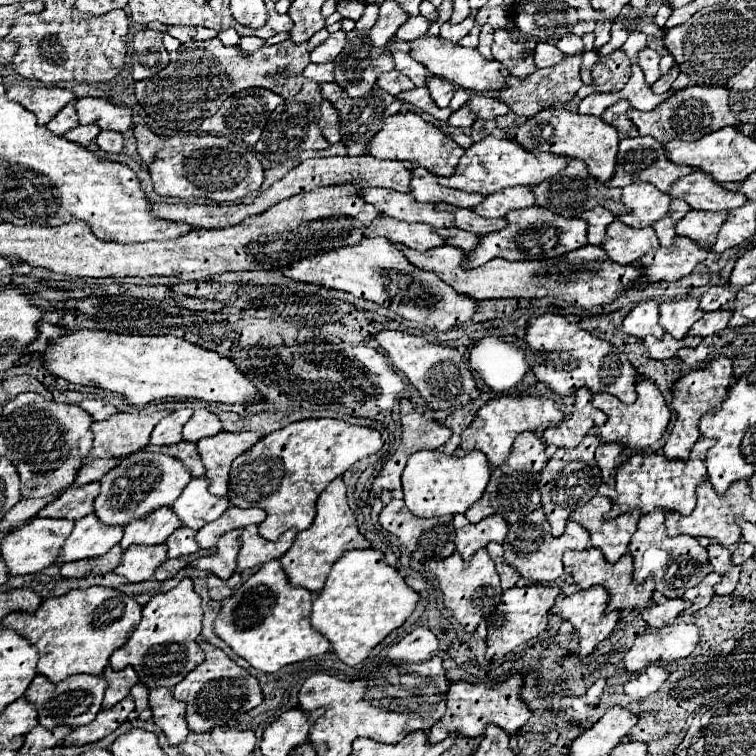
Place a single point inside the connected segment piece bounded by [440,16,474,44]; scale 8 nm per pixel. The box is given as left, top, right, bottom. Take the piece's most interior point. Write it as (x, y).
(454, 33)

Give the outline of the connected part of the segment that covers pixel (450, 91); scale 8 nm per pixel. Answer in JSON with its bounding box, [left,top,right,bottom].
[428,76,456,108]

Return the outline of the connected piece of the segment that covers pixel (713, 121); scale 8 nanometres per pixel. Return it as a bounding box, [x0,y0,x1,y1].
[628,86,736,142]

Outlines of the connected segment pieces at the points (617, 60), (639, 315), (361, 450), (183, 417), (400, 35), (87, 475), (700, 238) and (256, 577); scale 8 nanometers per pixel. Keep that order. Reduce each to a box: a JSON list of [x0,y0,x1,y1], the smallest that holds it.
[[592,50,632,92],[624,302,664,338],[228,418,382,540],[150,408,192,444],[392,16,430,40],[70,458,122,488],[676,210,728,246],[214,560,330,672]]

